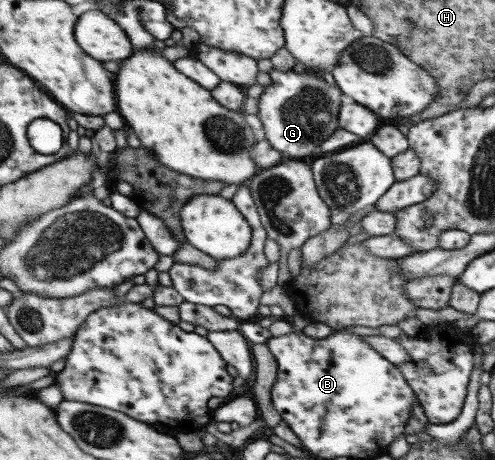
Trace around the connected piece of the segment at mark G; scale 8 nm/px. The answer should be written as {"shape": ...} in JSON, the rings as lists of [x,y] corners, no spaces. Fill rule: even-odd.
{"shape":[[[292,69],[267,72],[271,83],[267,84],[257,98],[257,117],[263,126],[265,140],[269,146],[287,157],[307,157],[319,147],[335,129],[337,129],[337,113],[339,113],[339,95],[341,91],[337,86],[327,84],[319,74],[305,70],[296,73]]]}

